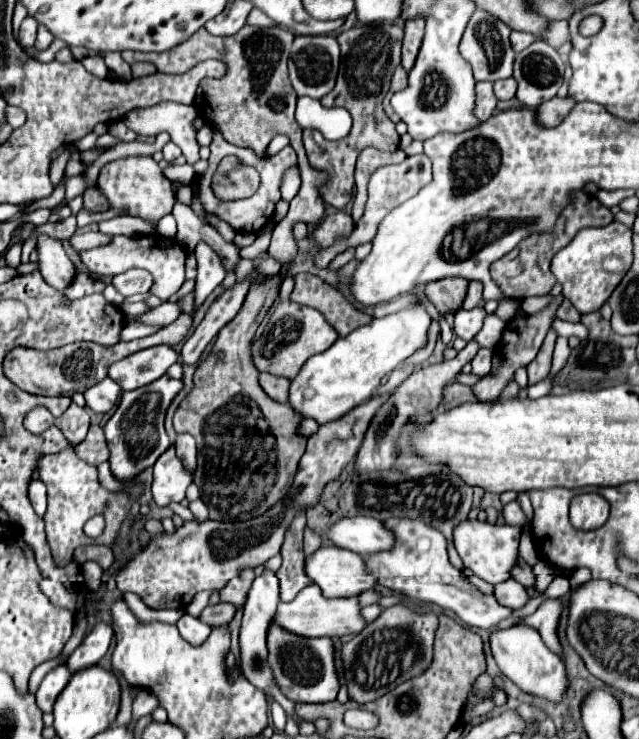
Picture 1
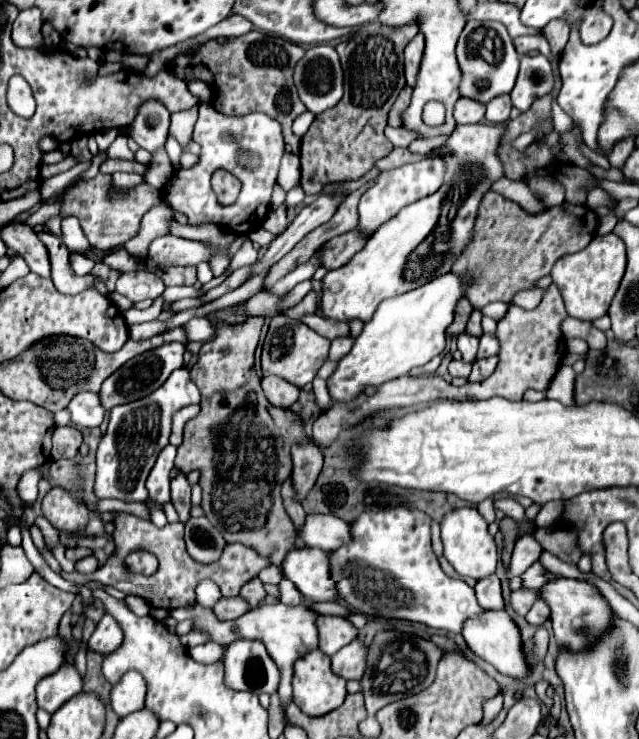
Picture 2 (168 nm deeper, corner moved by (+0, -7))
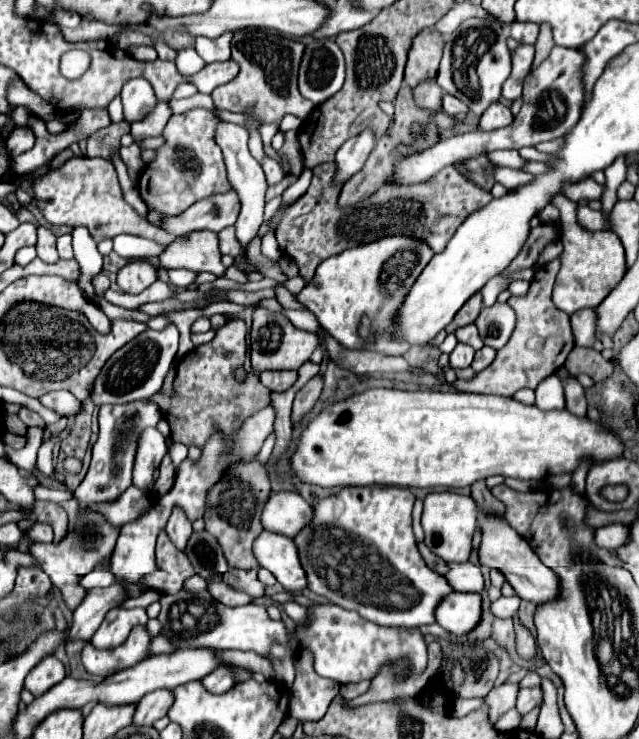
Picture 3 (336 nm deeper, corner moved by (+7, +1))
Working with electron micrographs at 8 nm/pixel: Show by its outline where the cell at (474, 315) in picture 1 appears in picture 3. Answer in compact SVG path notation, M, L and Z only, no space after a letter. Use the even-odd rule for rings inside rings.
M458 344L454 348L454 352L450 354L450 366L452 368L468 368L474 360L474 348L470 348L468 344Z

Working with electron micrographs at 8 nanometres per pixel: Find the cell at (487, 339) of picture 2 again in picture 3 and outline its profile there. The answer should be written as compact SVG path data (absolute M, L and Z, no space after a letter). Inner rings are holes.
M496 302L490 308L484 308L476 320L476 326L480 330L480 336L486 346L500 350L516 324L516 314L508 306L508 302Z

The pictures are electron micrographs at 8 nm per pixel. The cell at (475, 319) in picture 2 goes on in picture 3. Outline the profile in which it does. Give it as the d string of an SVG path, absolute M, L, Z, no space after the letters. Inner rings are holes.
M474 324L470 326L464 326L464 328L458 328L456 330L456 338L462 342L462 344L468 344L472 346L474 350L480 350L484 344L482 344L482 338L478 334L478 328Z

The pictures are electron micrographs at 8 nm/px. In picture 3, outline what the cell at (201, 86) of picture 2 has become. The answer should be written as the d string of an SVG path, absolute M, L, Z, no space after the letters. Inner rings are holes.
M190 46L190 48L176 50L176 66L178 66L180 74L192 76L192 74L196 74L198 70L204 68L204 60L198 56L194 46Z

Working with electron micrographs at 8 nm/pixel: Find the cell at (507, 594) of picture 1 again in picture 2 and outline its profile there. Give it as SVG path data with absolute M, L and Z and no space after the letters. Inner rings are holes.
M495 574L479 580L475 586L475 594L485 610L505 610L501 580Z

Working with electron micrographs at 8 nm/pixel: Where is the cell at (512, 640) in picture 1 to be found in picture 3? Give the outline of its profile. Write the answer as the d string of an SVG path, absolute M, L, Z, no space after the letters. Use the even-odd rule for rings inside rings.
M450 592L438 604L436 622L456 636L470 632L480 622L480 594Z

